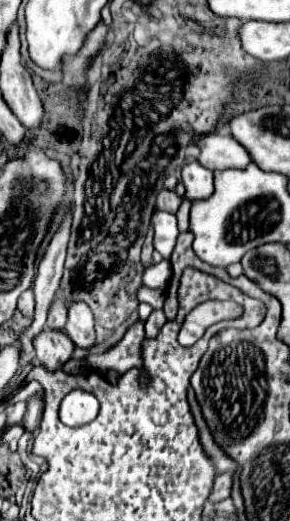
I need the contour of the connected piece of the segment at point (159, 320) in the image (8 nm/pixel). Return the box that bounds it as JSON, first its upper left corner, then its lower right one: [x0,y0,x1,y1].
[146,310,166,338]

